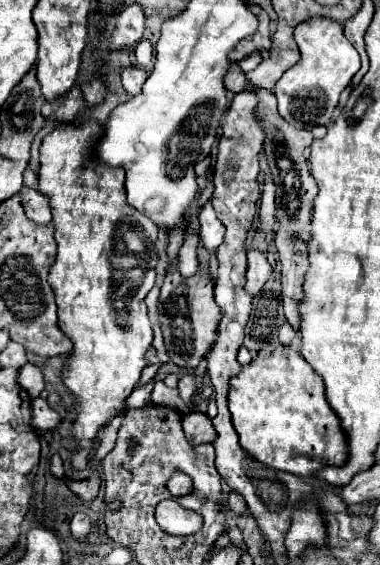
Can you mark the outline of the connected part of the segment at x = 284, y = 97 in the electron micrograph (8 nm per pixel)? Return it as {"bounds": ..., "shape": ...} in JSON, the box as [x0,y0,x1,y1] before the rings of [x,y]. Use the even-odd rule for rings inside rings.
{"bounds":[274,19,360,127],"shape":[[[308,19],[294,29],[294,41],[300,49],[300,61],[280,77],[274,85],[278,97],[278,113],[294,127],[326,125],[338,105],[340,93],[348,87],[350,79],[360,69],[360,55],[354,45],[344,37],[344,27],[330,19]],[[296,99],[308,99],[310,103],[298,103]]]}

